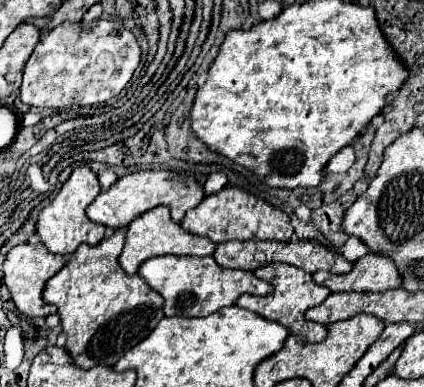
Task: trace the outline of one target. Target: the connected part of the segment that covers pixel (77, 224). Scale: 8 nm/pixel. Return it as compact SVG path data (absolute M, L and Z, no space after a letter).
M87 166L75 168L71 172L69 180L61 186L59 194L39 212L39 218L37 218L37 230L35 232L41 240L41 244L45 244L45 248L49 252L67 256L67 254L73 254L77 250L77 246L83 242L89 246L95 246L101 242L105 226L95 224L85 216L85 208L97 198L99 190L101 190L101 186L99 186L97 174L93 174Z

